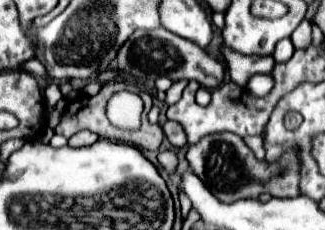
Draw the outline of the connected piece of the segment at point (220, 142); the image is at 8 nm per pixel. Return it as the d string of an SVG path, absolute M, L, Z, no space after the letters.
M234 133L208 135L200 143L192 145L186 153L190 169L204 181L204 185L220 201L236 199L256 199L260 193L270 193L276 198L292 198L298 195L298 159L296 153L284 155L278 163L260 163L254 153L246 147L242 137Z

